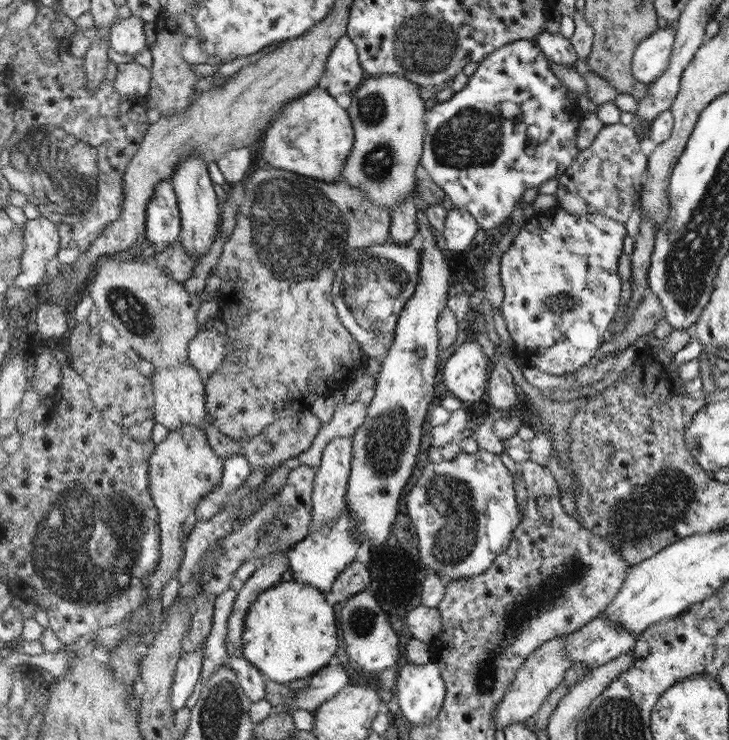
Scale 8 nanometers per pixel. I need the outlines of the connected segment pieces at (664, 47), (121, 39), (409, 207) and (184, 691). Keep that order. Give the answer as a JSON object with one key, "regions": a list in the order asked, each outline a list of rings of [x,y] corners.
{"regions":[[[[668,22],[668,27],[657,30],[637,46],[633,54],[633,75],[650,85],[658,80],[668,68],[672,47],[677,33],[677,22]]],[[[132,16],[121,20],[112,28],[111,44],[114,50],[121,55],[137,56],[148,48],[148,36],[146,36],[146,24],[144,19]]],[[[406,195],[398,206],[391,211],[392,226],[389,230],[394,245],[404,245],[409,243],[416,233],[419,224],[419,210],[414,203],[413,195]]],[[[200,649],[196,652],[184,653],[180,659],[172,690],[172,704],[175,710],[186,708],[190,696],[196,692],[200,672],[204,666],[204,656],[206,656],[206,652],[204,649]]]]}

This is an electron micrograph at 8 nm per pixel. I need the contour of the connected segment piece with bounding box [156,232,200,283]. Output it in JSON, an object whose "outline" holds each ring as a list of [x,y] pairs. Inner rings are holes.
{"outline":[[[184,232],[174,245],[169,246],[164,252],[156,256],[157,264],[174,275],[174,279],[185,283],[194,276],[194,266],[200,257],[194,257],[184,249]]]}

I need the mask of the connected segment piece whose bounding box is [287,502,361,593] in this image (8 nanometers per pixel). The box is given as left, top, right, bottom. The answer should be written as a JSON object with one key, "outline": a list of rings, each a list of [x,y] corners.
{"outline":[[[345,502],[342,514],[334,522],[316,528],[306,535],[304,540],[290,548],[287,553],[293,580],[309,583],[310,586],[316,586],[318,590],[328,593],[340,572],[356,560],[356,554],[361,545],[359,534],[355,532],[356,525],[355,516]]]}

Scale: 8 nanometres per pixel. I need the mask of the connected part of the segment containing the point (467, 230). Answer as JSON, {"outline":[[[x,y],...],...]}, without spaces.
{"outline":[[[456,209],[447,211],[444,238],[448,249],[452,251],[462,251],[469,249],[468,244],[478,232],[477,220],[469,214],[469,211]]]}

